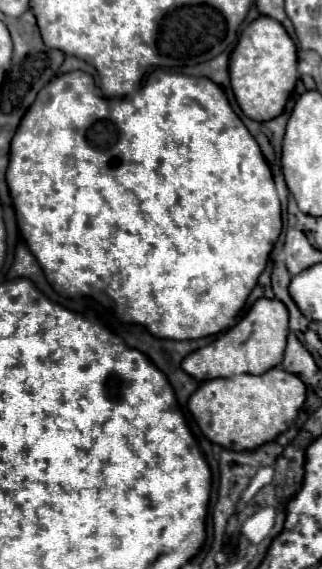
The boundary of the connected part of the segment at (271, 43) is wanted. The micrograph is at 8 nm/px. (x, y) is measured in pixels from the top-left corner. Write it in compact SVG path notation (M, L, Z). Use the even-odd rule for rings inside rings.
M260 16L248 24L230 56L230 80L242 112L252 120L272 120L282 114L298 80L298 56L292 38L274 18Z

